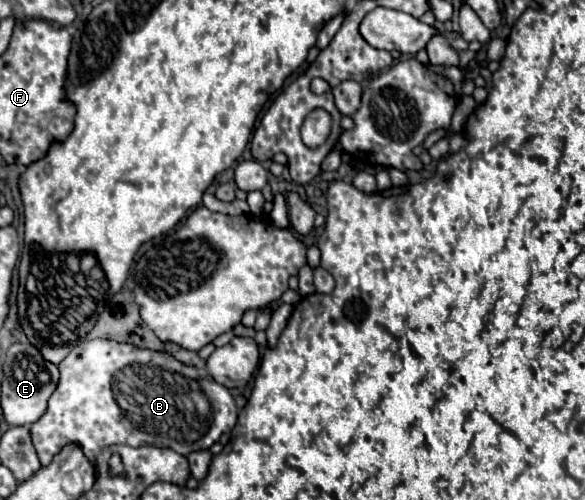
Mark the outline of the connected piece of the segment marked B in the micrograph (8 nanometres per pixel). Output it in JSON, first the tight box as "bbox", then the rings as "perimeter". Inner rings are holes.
{"bbox":[29,339,237,467],"perimeter":[[[109,339],[83,341],[65,357],[65,361],[61,361],[59,373],[59,385],[49,397],[47,411],[29,427],[33,447],[43,467],[47,467],[53,457],[69,443],[79,445],[91,463],[95,463],[95,457],[105,447],[119,443],[131,447],[169,447],[181,455],[189,455],[191,451],[209,449],[215,441],[219,441],[221,433],[231,431],[237,421],[235,399],[223,385],[219,385],[209,373],[185,365],[165,351],[139,349],[129,343]]]}

